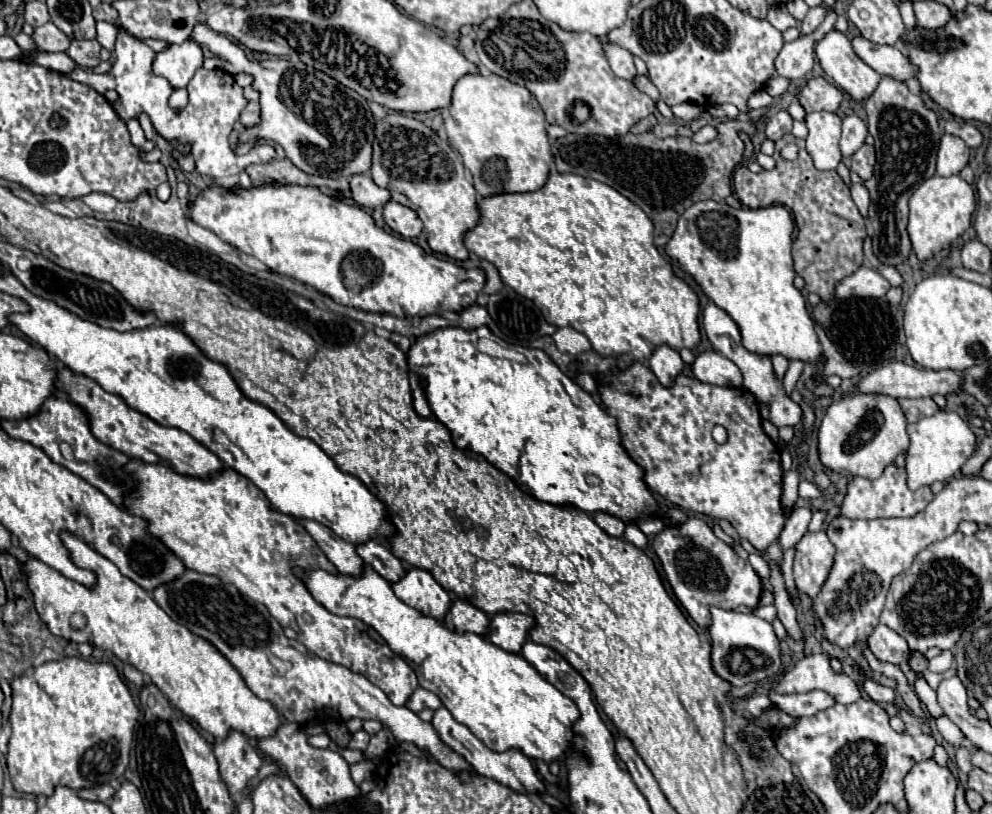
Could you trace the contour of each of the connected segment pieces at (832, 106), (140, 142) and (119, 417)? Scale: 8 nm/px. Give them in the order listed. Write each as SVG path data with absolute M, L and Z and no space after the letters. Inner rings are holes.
M812 77L798 95L798 101L806 113L814 111L836 113L842 99L844 99L842 91L836 85L828 83L824 77Z
M132 119L127 123L132 144L146 151L153 150L157 145L154 141L146 139L143 129L140 127L137 119Z
M60 369L58 387L88 413L94 437L110 445L112 449L122 451L128 457L142 459L144 463L162 463L164 467L170 467L180 475L198 475L198 479L202 479L202 475L214 475L214 471L222 471L224 467L222 461L212 451L194 441L188 433L154 423L150 417L128 407L122 397L104 391L98 383L84 375L74 375L68 369Z

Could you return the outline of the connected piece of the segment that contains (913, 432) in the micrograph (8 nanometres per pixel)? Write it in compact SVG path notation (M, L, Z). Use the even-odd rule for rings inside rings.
M940 409L930 417L922 417L916 423L908 423L910 447L906 451L906 473L908 487L916 491L922 485L932 485L934 481L948 481L960 473L960 467L976 449L976 435L968 423L954 411Z

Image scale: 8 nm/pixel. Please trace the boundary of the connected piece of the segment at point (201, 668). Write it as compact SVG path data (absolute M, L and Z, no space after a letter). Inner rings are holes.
M62 533L62 541L70 551L72 561L78 567L94 571L98 581L94 587L84 587L62 577L34 557L24 563L36 611L54 635L72 643L90 643L92 647L112 651L120 661L134 665L152 679L178 711L194 719L218 741L224 741L232 729L244 733L248 739L266 739L276 733L282 725L282 717L274 705L258 699L246 687L234 665L210 641L170 619L158 607L152 593L124 577L112 561L96 553L82 539Z

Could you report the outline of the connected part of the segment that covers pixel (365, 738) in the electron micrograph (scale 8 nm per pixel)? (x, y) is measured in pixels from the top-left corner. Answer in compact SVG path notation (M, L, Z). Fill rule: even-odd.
M361 729L352 735L349 747L351 749L358 749L364 751L367 748L369 741L370 736L363 729Z

